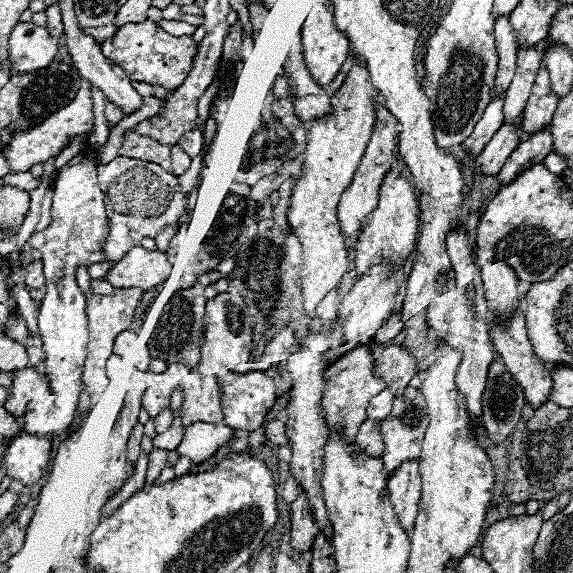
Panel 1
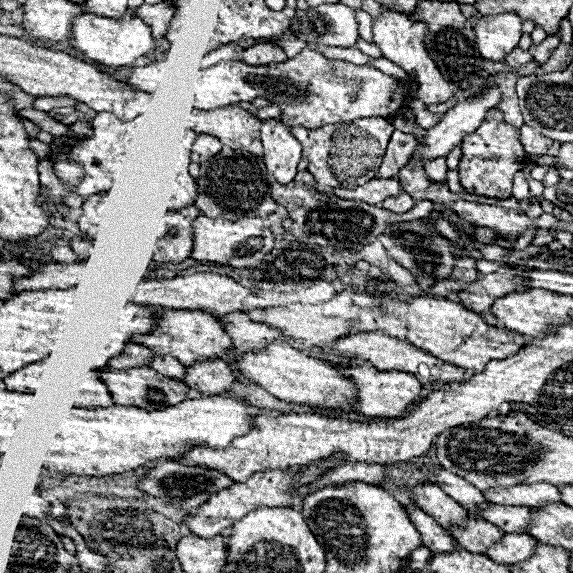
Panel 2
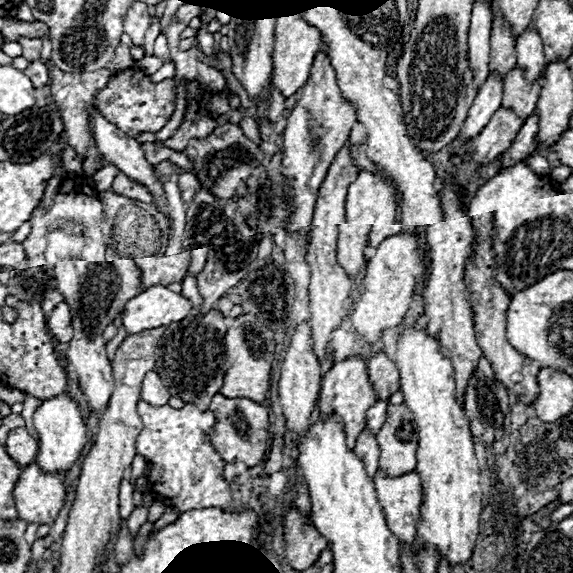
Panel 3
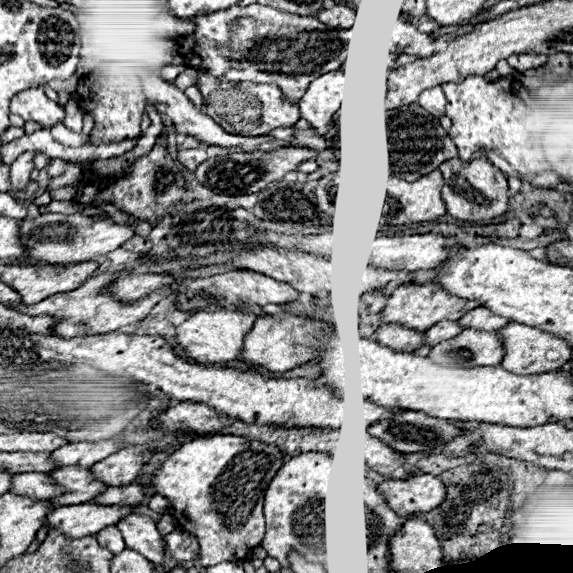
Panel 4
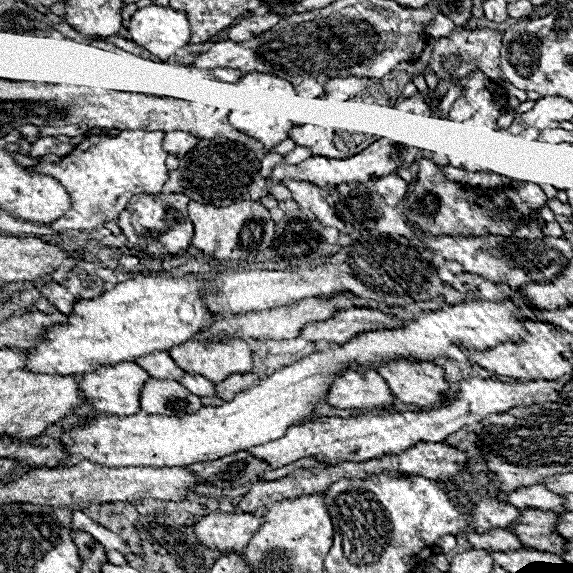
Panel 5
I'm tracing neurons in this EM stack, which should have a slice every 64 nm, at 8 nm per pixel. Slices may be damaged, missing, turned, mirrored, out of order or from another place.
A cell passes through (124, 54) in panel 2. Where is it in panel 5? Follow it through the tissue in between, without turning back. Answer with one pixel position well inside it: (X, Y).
(161, 31)

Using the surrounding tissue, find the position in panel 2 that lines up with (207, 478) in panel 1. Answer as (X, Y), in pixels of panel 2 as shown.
(33, 174)

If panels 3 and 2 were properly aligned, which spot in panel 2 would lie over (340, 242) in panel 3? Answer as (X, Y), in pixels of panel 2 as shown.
(357, 337)

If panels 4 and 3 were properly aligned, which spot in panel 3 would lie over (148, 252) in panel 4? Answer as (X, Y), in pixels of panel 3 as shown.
(282, 143)

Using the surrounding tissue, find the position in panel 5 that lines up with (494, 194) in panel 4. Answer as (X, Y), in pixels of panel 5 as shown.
(135, 231)

